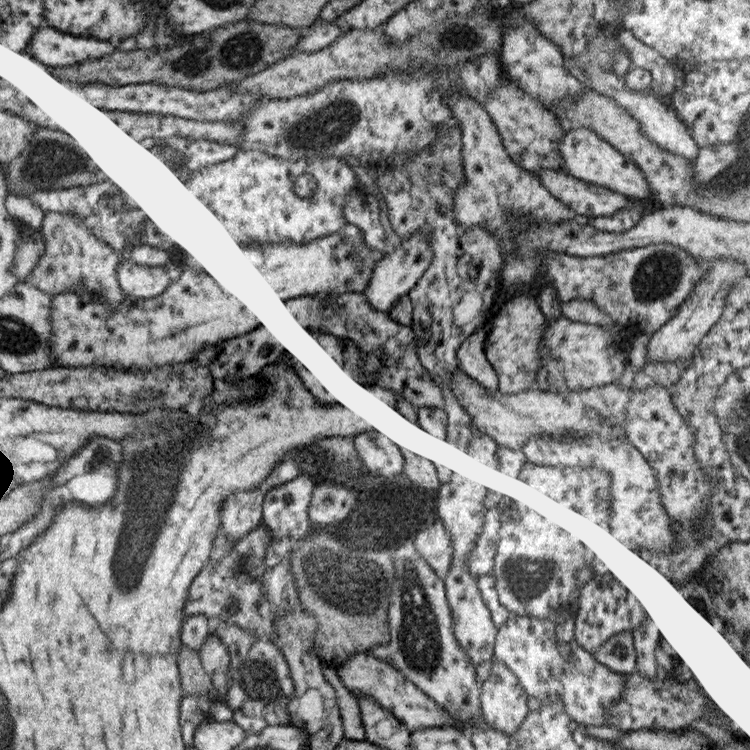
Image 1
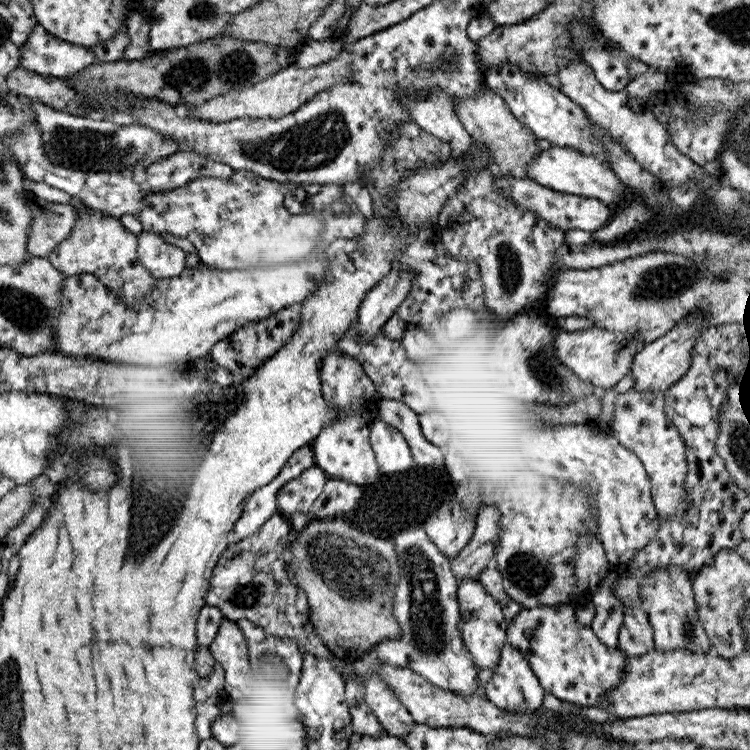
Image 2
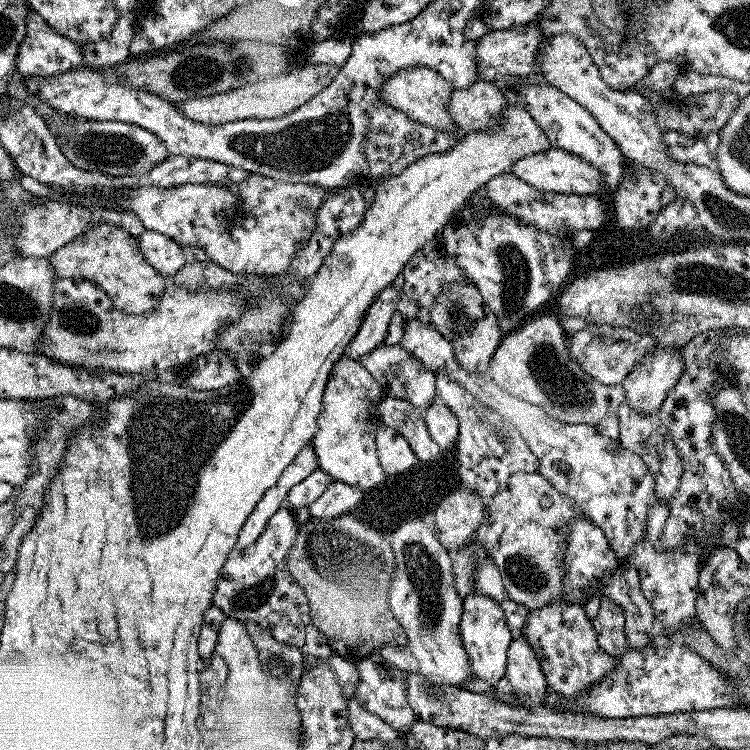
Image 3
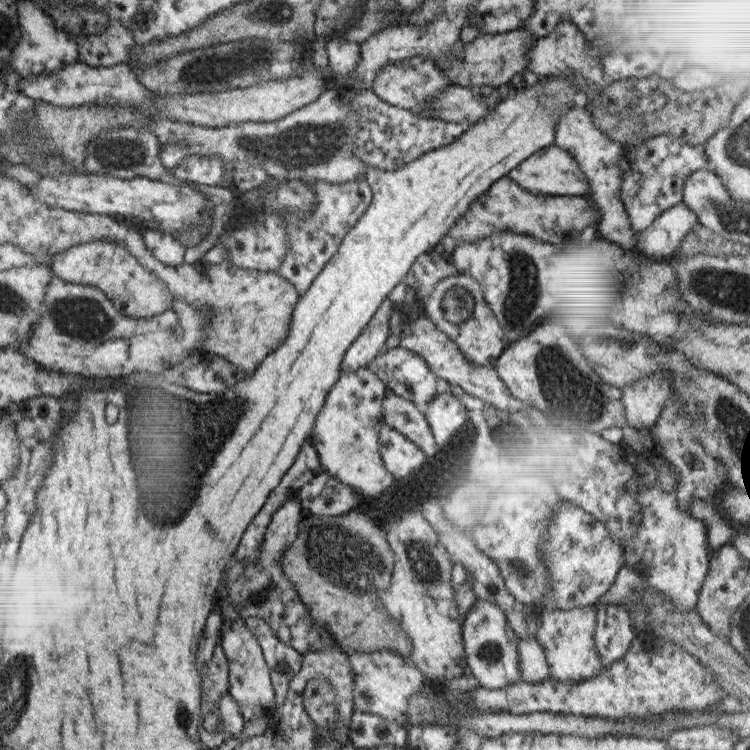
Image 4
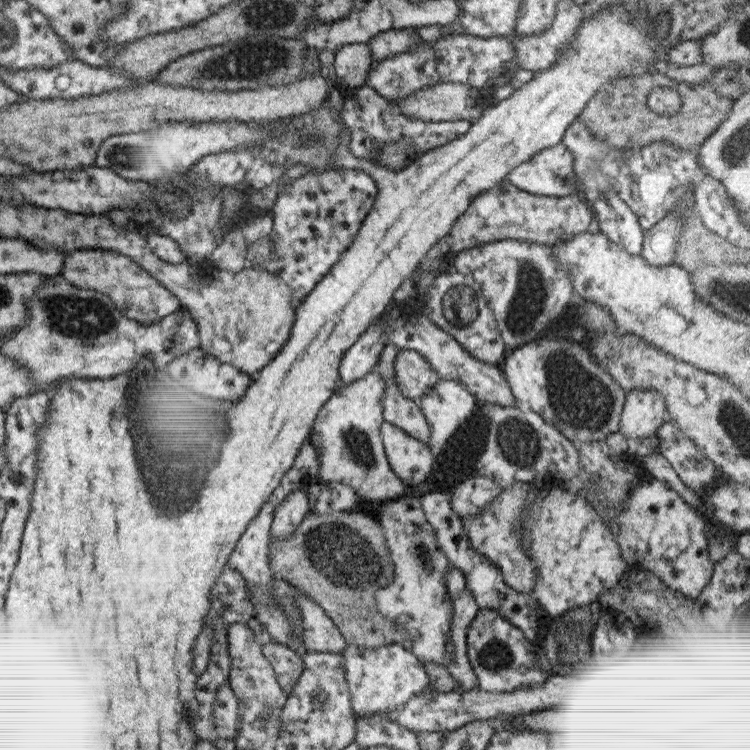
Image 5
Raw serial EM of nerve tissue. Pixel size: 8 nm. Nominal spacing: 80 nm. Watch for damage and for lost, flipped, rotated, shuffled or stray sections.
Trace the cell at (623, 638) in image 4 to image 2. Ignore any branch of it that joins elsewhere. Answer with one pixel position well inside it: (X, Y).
(609, 611)

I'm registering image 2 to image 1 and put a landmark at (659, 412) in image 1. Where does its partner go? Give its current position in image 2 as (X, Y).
(654, 418)

